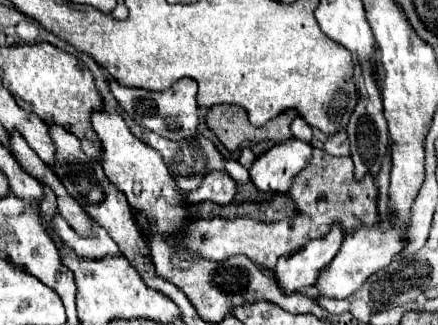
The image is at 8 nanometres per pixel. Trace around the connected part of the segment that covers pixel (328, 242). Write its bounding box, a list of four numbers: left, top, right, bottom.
[275,224,345,294]

